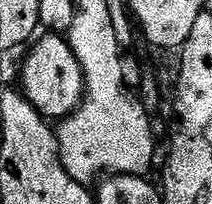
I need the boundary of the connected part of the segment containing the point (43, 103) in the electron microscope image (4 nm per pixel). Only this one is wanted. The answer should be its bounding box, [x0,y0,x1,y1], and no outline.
[21,32,83,120]

